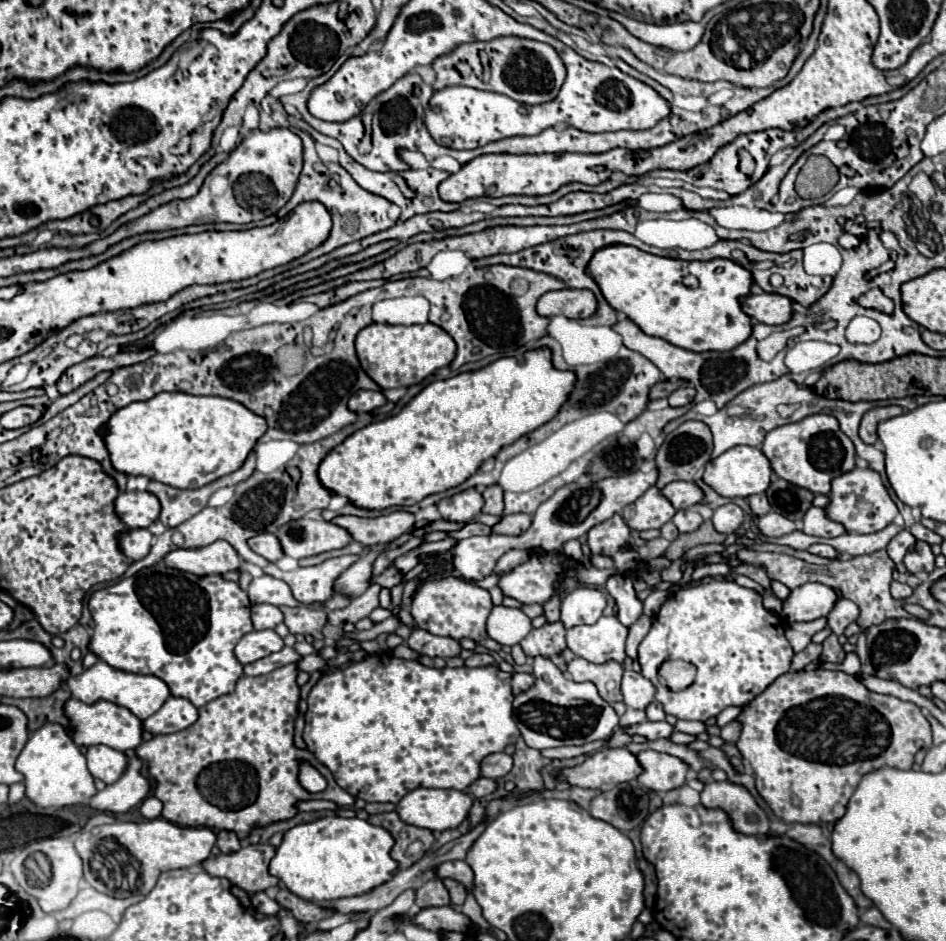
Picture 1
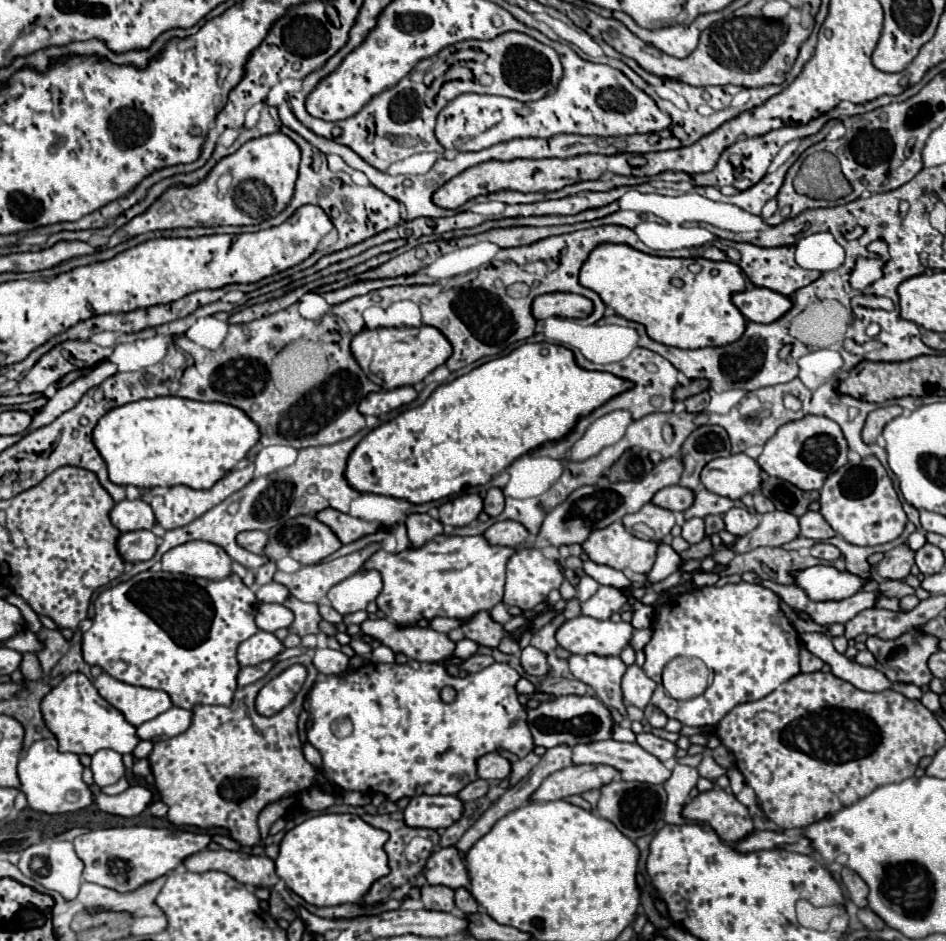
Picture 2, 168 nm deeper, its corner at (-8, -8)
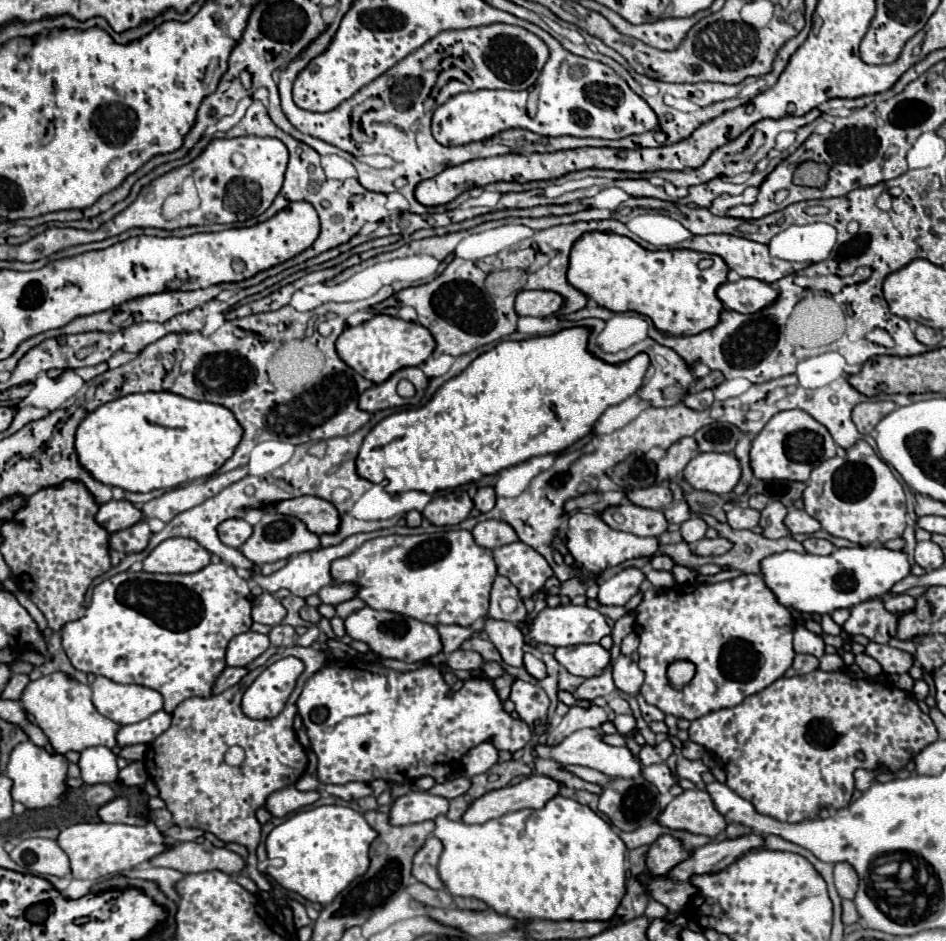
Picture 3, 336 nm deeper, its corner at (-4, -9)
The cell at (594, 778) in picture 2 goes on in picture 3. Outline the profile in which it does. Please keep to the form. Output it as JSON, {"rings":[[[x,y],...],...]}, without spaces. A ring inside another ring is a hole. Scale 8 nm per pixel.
{"rings":[[[532,774],[528,778],[518,780],[516,784],[490,790],[480,798],[476,798],[464,812],[462,822],[484,824],[508,812],[516,812],[524,808],[542,808],[550,798],[558,794],[558,786],[560,784],[548,776]]]}

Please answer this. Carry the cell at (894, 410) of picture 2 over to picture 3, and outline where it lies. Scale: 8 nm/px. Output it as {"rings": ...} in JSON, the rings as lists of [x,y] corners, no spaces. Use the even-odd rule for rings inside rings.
{"rings":[[[862,402],[852,410],[852,420],[862,434],[870,434],[882,416],[890,414],[896,408],[894,402]]]}

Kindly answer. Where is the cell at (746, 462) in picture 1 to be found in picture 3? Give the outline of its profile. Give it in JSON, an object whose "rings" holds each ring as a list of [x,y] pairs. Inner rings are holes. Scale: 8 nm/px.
{"rings":[[[700,452],[682,472],[684,480],[696,488],[714,494],[728,494],[740,480],[740,466],[734,454]]]}

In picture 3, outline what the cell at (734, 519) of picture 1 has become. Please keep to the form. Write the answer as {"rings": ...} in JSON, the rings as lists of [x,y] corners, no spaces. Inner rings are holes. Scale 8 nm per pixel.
{"rings":[[[732,506],[728,510],[728,524],[736,530],[742,530],[742,528],[754,528],[760,520],[760,512],[754,510],[754,508],[740,508],[740,506]]]}

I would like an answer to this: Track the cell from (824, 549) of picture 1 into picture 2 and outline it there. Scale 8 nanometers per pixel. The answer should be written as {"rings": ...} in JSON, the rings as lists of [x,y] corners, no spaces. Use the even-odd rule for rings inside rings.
{"rings":[[[816,543],[810,549],[810,555],[816,559],[824,559],[824,561],[836,561],[840,557],[840,551],[830,543]]]}

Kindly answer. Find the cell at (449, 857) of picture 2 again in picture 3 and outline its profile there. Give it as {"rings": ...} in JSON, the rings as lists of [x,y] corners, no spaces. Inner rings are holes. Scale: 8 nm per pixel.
{"rings":[[[430,836],[414,856],[412,874],[416,880],[420,880],[422,884],[426,884],[430,888],[444,888],[442,880],[438,878],[438,870],[436,870],[440,854],[442,854],[442,842],[438,838]]]}

